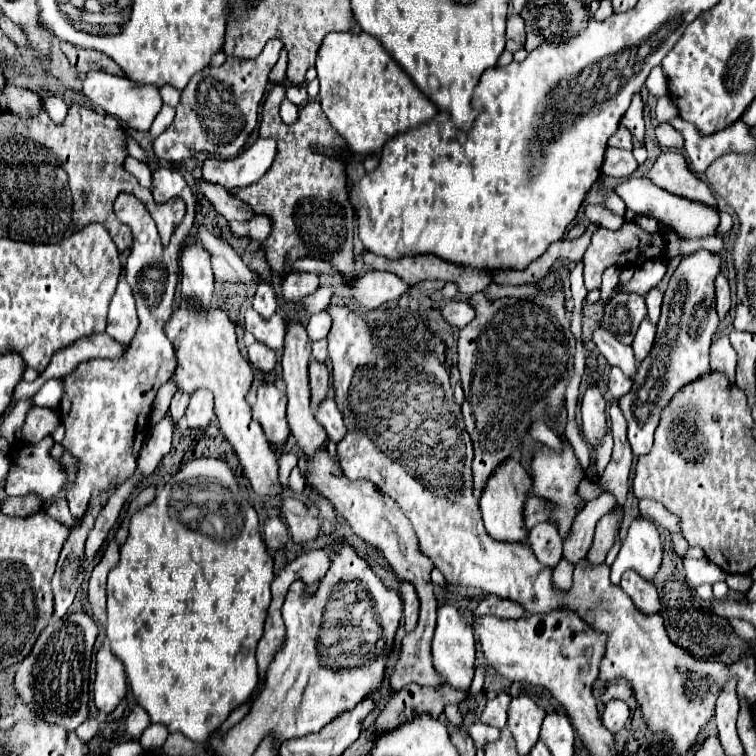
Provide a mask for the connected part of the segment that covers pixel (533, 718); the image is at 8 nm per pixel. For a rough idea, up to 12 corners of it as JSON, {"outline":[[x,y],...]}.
{"outline":[[513,697],[507,729],[527,755],[539,739],[545,709]]}

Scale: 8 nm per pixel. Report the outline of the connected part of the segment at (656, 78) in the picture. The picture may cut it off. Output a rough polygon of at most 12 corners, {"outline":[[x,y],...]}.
{"outline":[[657,65],[645,81],[655,97],[667,95],[667,75]]}

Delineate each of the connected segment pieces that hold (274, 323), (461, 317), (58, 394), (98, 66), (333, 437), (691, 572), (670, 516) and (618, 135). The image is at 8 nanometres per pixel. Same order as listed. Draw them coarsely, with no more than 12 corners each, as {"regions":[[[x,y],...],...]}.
{"regions":[[[247,309],[245,329],[259,343],[279,351],[287,325],[277,313],[263,319]],[[451,299],[443,315],[451,325],[465,327],[475,310],[465,299]],[[63,379],[49,381],[33,395],[33,405],[57,409]],[[63,43],[73,69],[81,75],[107,71],[123,75],[115,61],[99,51]],[[333,395],[317,407],[315,419],[329,441],[339,443],[345,421]],[[685,559],[693,585],[725,581],[727,573],[707,559]],[[641,499],[643,517],[681,533],[681,517],[667,511],[663,503]],[[623,125],[609,139],[611,147],[633,149],[633,137]]]}

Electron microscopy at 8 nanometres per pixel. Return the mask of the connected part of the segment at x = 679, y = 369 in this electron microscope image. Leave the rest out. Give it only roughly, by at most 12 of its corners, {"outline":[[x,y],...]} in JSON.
{"outline":[[723,261],[667,283],[653,349],[619,399],[637,457],[675,391],[709,373]]}

